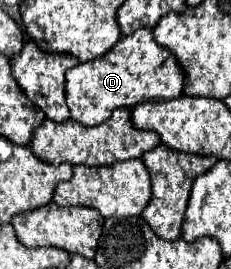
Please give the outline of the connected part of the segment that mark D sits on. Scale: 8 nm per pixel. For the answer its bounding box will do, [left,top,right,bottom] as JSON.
[65,28,183,126]

